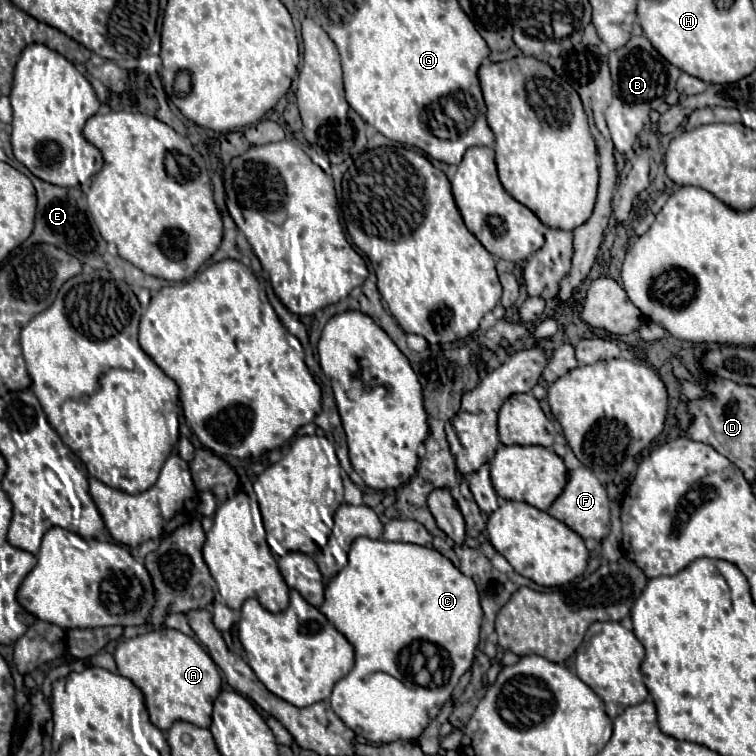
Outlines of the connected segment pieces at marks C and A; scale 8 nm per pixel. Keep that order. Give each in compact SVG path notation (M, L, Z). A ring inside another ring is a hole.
M357 538L351 544L347 556L347 568L337 572L329 580L325 588L325 602L319 608L355 648L355 666L345 678L335 684L329 698L331 708L345 722L345 726L349 726L355 734L361 734L369 742L417 740L425 726L439 714L441 706L451 698L459 678L473 664L483 618L479 592L475 588L475 582L461 574L449 558L427 546ZM403 652L427 654L425 664L427 668L435 666L433 670L437 670L437 678L431 678L427 686L419 686L411 680L407 682L405 676L413 670L409 662L403 662L403 658L399 660Z
M173 628L151 630L121 640L115 650L115 662L119 674L143 690L151 722L159 730L169 730L177 720L209 728L213 702L221 692L221 672L195 638Z

